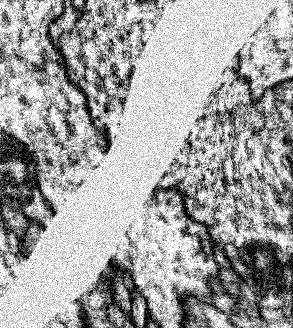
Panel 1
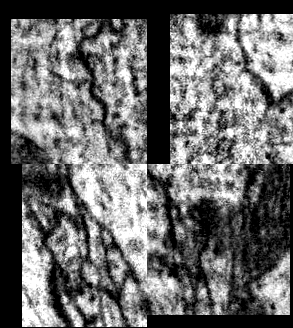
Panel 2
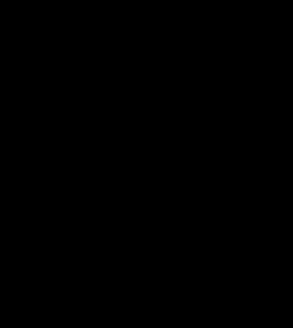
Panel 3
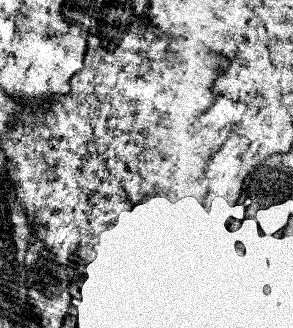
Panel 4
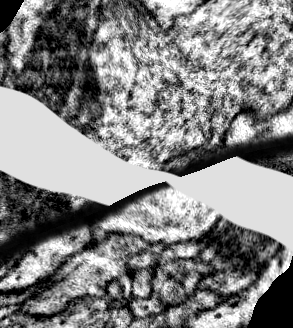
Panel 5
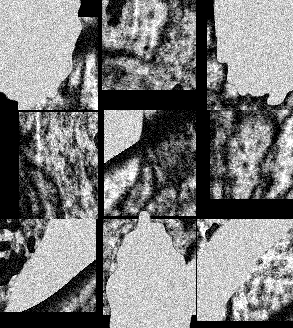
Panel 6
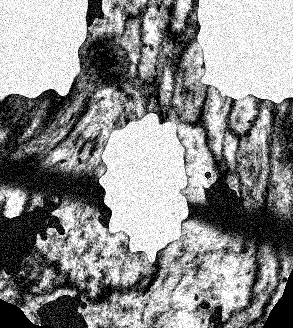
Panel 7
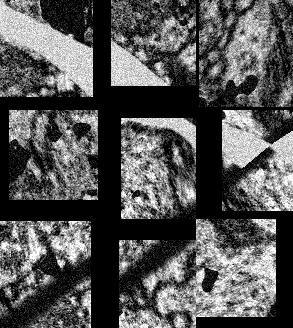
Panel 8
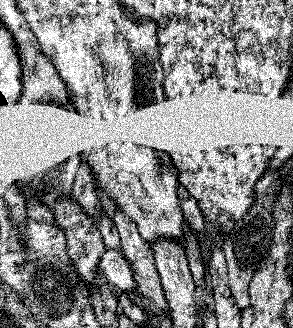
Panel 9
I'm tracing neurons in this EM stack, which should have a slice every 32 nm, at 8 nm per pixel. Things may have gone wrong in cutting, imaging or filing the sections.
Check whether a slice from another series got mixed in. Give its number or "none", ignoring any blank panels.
8

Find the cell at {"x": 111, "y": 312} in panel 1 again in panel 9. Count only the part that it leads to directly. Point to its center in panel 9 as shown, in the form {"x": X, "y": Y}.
{"x": 117, "y": 269}

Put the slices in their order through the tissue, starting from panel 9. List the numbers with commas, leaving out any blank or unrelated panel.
9, 7, 6, 5, 4, 2, 1

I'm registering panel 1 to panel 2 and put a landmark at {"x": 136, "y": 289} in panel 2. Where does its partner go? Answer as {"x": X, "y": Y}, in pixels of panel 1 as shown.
{"x": 154, "y": 319}

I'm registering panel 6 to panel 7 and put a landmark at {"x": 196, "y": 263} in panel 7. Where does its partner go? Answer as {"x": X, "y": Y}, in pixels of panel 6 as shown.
{"x": 265, "y": 301}

